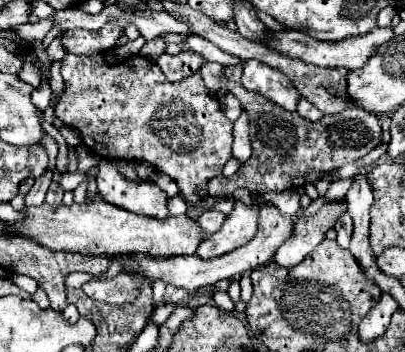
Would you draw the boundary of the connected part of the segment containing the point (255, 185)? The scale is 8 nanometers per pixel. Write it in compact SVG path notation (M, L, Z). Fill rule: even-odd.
M241 83L231 85L231 93L239 99L243 111L249 115L253 155L233 177L219 175L217 179L209 181L209 195L213 197L231 195L239 187L245 187L253 195L265 191L299 189L309 183L317 183L325 173L337 171L339 167L365 157L381 143L381 119L365 109L351 107L335 115L325 115L319 121L309 121L297 111L283 111L283 107L247 91Z

